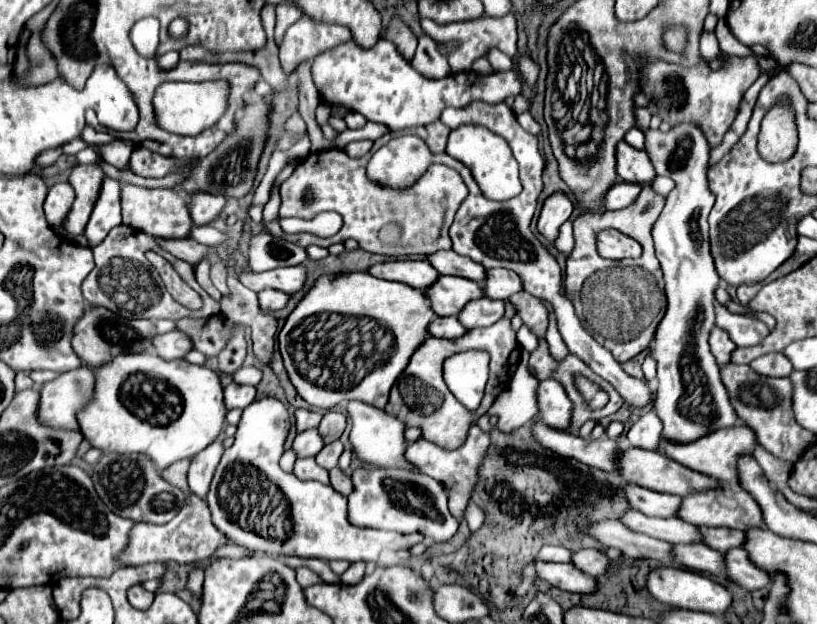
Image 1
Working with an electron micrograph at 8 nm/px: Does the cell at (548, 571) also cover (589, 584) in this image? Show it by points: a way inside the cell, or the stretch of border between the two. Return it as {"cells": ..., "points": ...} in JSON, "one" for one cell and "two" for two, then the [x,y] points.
{"cells":"one","points":[[568,578]]}

